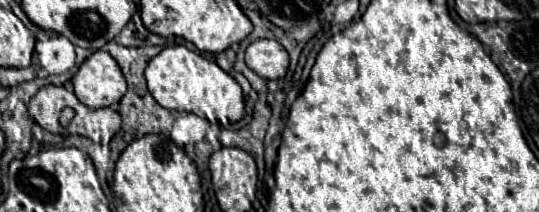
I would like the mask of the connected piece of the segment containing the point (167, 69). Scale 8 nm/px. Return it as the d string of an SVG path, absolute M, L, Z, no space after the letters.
M170 46L156 54L146 68L148 90L154 100L168 110L184 110L210 120L218 130L230 128L244 116L244 96L238 82L224 72L214 60L204 58L186 46Z

